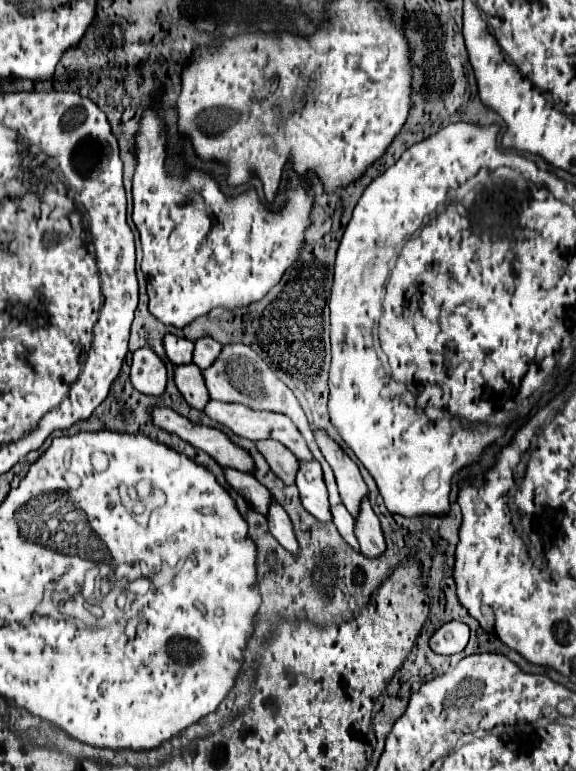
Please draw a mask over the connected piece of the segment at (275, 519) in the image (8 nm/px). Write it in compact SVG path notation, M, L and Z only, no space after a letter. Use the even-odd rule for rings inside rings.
M276 502L270 504L270 516L268 516L268 524L270 524L270 532L272 536L288 550L288 552L298 552L298 542L294 538L294 530L292 530L292 522L288 518L288 514L284 512L284 508Z

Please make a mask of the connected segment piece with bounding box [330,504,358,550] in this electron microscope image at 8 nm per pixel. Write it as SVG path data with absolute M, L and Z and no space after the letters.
M342 504L338 506L330 506L330 514L332 514L332 522L334 526L338 528L338 532L344 536L344 540L354 548L358 550L358 542L356 542L356 536L352 532L354 528L354 518L350 516L350 512L346 512L346 508Z

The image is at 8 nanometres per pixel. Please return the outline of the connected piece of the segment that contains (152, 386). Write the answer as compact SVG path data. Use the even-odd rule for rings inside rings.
M140 348L134 352L132 368L130 368L130 382L134 388L148 396L160 396L166 388L166 368L162 360L150 350Z

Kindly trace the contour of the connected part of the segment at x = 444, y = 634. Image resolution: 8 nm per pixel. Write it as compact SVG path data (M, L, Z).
M448 622L440 626L430 638L430 648L440 656L452 656L466 648L470 630L464 622Z

